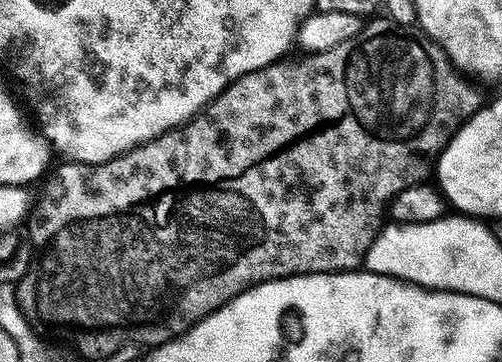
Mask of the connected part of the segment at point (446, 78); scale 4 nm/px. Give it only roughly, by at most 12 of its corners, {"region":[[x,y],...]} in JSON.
{"region":[[369,19],[61,163],[45,333],[170,342],[363,265],[482,107]]}

